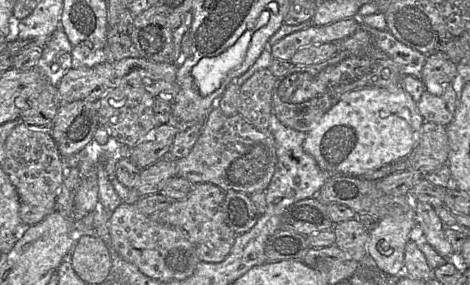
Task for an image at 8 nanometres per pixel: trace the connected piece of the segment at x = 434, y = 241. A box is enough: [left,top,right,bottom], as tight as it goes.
[415,201,453,258]

